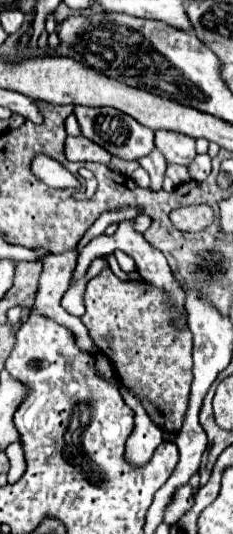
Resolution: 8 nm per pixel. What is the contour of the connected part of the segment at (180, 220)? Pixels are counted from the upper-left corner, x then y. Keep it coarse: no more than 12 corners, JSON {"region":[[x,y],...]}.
{"region":[[209,205],[181,207],[171,223],[181,231],[201,231],[213,223]]}

